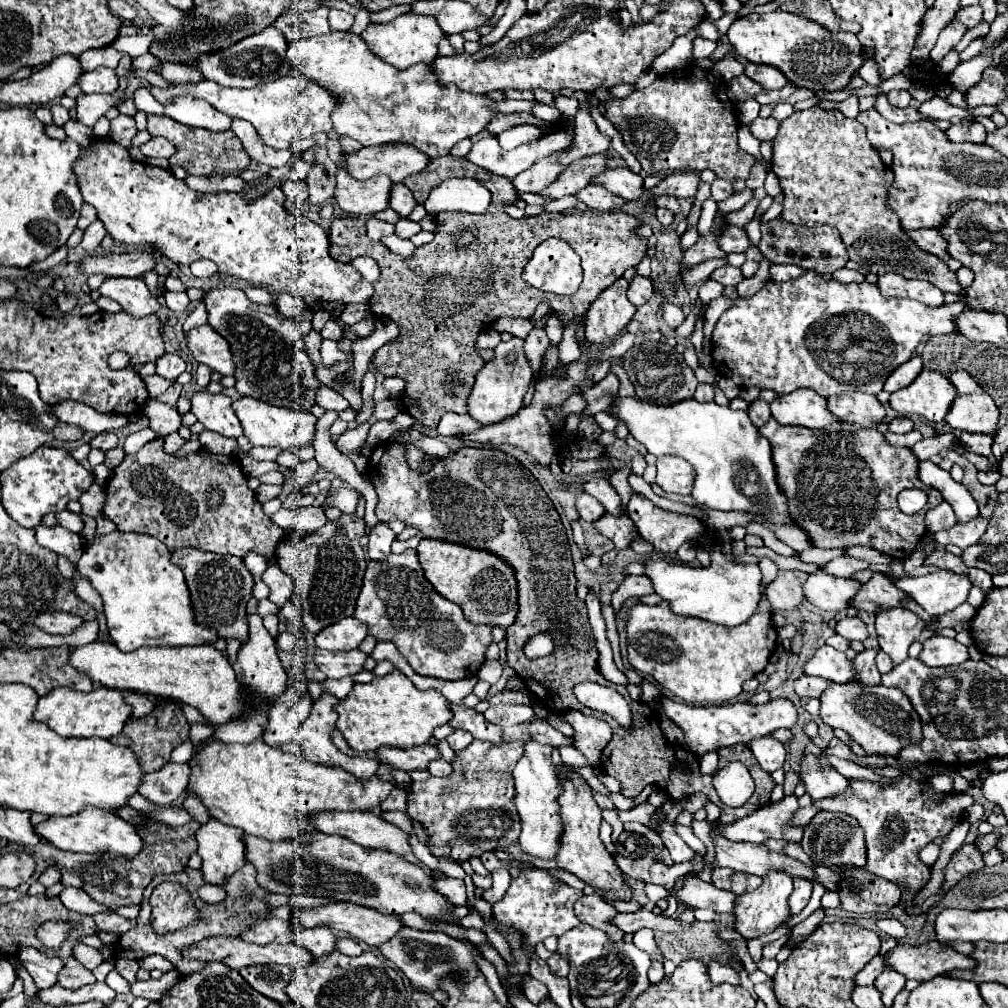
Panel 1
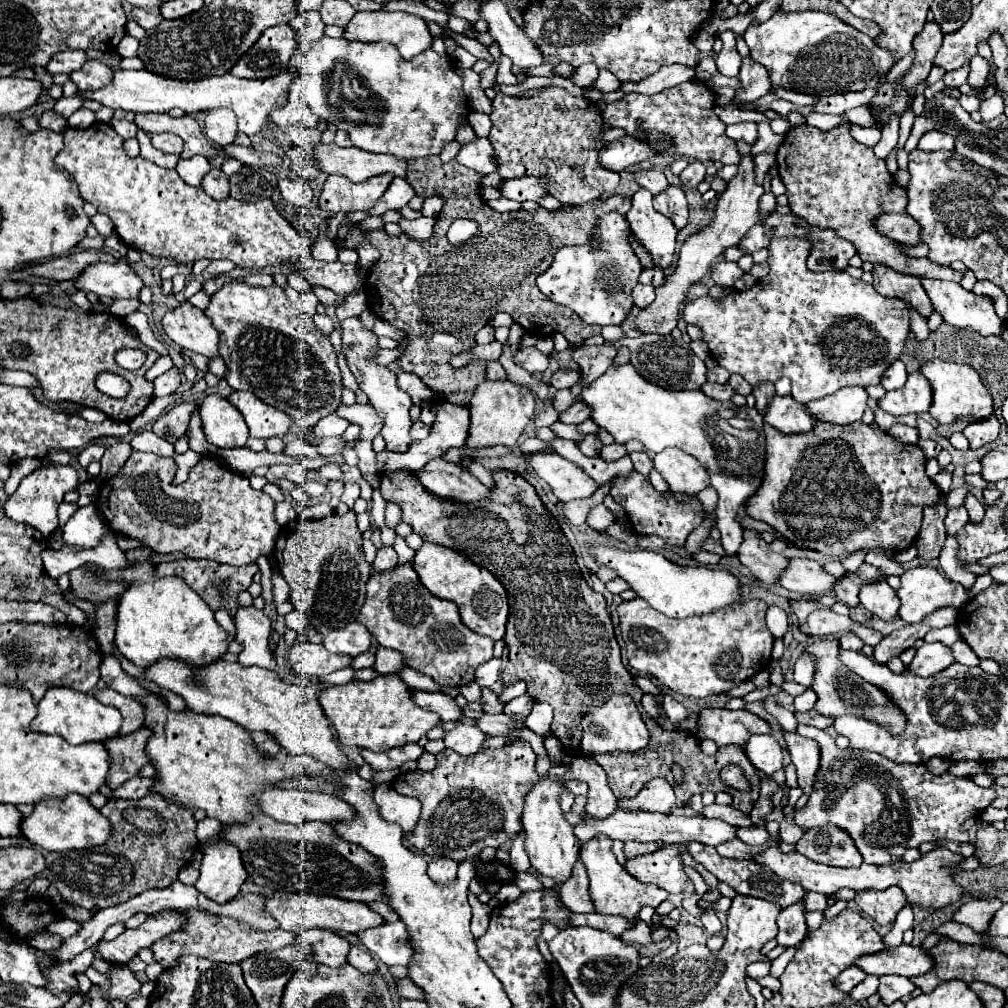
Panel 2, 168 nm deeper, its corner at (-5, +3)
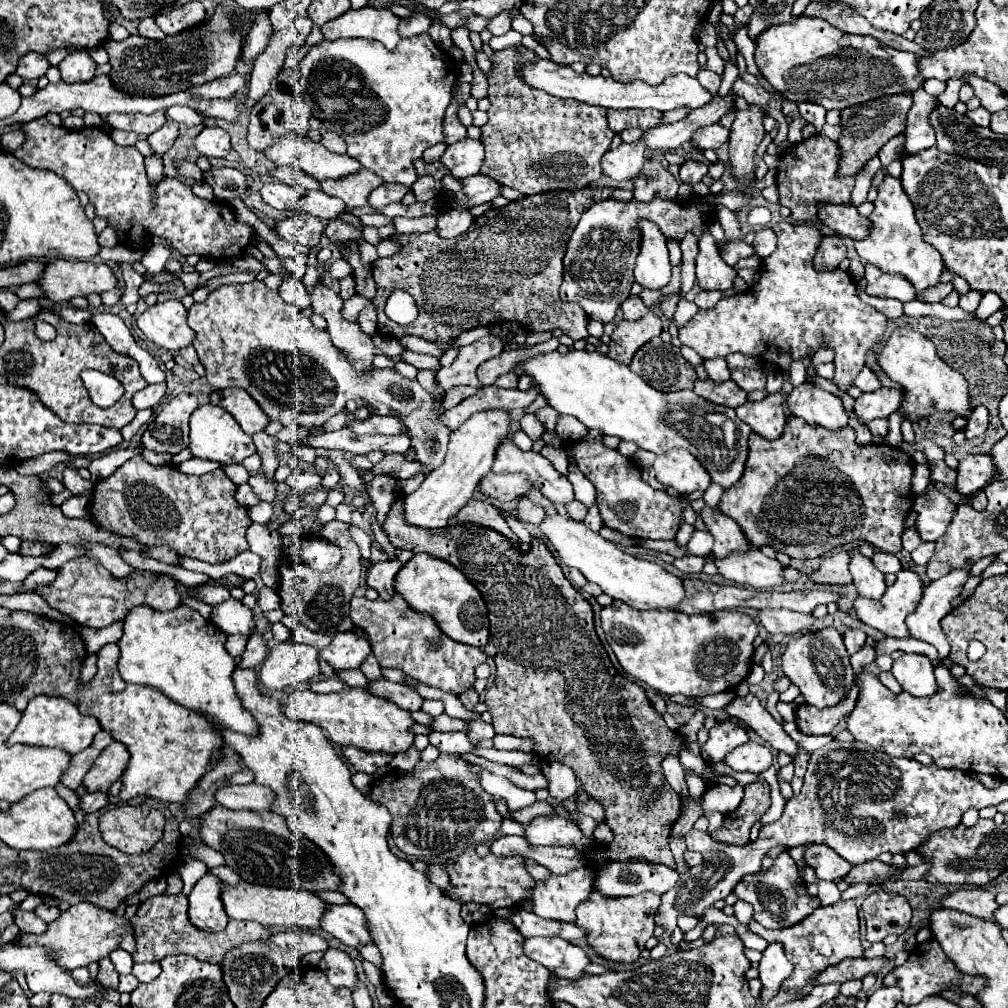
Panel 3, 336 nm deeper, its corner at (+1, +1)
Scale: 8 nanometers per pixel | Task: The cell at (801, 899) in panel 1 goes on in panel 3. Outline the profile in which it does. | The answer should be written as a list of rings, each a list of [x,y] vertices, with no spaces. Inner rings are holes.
[[[772,941],[768,949],[762,953],[760,961],[760,981],[764,985],[760,997],[764,999],[764,1005],[780,991],[780,983],[792,973],[792,963],[786,959],[784,947],[778,941]]]

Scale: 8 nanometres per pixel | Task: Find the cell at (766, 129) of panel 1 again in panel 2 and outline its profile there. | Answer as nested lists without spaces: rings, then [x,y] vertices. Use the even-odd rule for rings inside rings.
[[[734,123],[726,127],[726,137],[734,141],[746,141],[752,145],[758,139],[758,127],[756,123]]]

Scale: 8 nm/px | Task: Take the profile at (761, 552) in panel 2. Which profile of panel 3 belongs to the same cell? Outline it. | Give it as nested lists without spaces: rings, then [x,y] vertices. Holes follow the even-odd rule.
[[[704,507],[702,519],[704,519],[708,531],[714,535],[714,541],[716,541],[714,549],[712,549],[714,557],[724,559],[730,553],[748,551],[752,547],[748,537],[744,537],[744,531],[740,529],[740,525],[736,525],[736,521],[732,521],[730,517],[722,515],[718,509]]]

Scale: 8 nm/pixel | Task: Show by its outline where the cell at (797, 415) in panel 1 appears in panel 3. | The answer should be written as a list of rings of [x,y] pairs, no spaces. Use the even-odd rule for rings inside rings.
[[[782,371],[782,374],[788,374],[788,378],[784,379],[781,391],[768,393],[762,401],[754,401],[754,403],[748,401],[736,409],[742,421],[746,421],[758,435],[770,441],[778,439],[784,433],[784,427],[786,427],[784,401],[793,389],[789,381],[789,372]]]

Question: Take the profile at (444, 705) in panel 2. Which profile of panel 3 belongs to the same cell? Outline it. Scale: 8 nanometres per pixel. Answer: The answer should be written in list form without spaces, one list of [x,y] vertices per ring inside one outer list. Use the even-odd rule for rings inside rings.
[[[388,679],[370,681],[368,689],[370,689],[370,693],[374,693],[378,697],[384,697],[384,699],[388,699],[388,701],[392,701],[398,707],[408,709],[408,711],[420,711],[422,709],[422,703],[424,703],[424,697],[420,697],[416,693],[416,689],[412,689],[408,685],[392,683]]]

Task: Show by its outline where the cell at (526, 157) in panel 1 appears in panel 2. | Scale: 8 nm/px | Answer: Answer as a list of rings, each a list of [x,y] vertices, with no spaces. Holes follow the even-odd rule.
[[[476,137],[474,141],[462,145],[462,149],[456,155],[456,161],[464,167],[474,169],[480,175],[488,175],[496,171],[496,163],[494,163],[494,149],[490,145],[490,141],[484,137]]]

